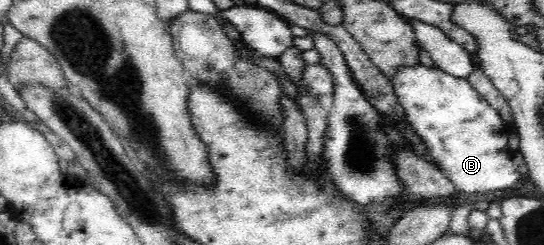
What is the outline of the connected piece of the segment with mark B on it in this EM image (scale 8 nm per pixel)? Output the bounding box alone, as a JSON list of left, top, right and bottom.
[392,66,521,195]

